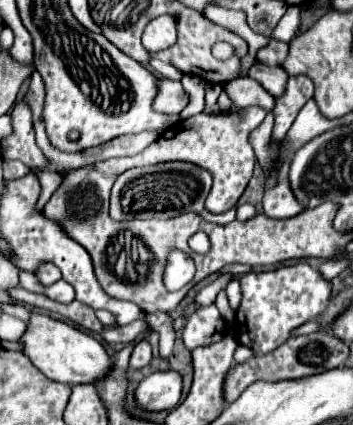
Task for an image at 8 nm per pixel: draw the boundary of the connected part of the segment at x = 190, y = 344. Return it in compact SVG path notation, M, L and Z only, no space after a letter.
M216 305L198 307L186 321L182 339L188 351L196 347L208 347L212 343L222 341L226 335L226 321L222 319Z

